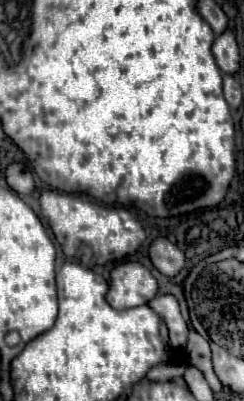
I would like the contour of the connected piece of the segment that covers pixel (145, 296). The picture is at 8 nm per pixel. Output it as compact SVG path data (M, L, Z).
M122 263L110 273L110 287L106 301L114 309L128 309L146 305L158 291L156 279L140 263Z

